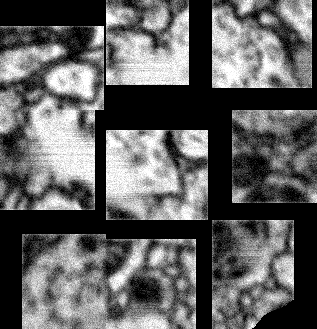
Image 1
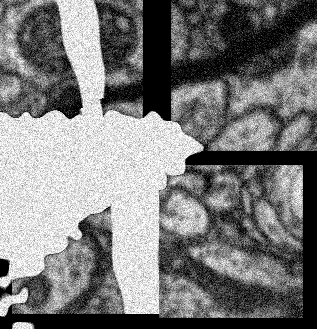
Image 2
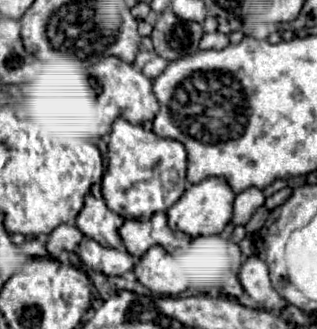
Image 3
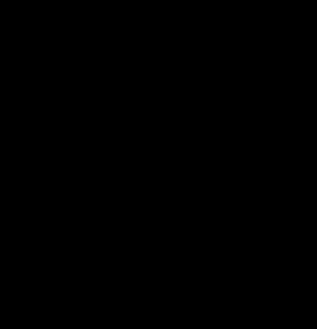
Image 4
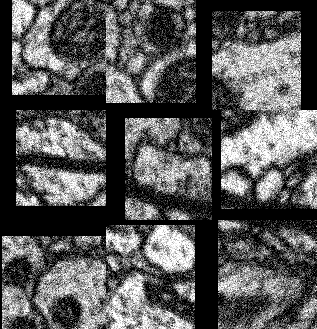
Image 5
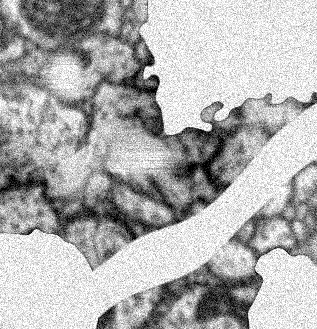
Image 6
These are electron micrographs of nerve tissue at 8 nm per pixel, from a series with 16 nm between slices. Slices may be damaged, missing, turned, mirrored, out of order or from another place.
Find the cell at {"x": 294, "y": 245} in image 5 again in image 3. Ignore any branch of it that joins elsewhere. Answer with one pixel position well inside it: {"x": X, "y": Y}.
{"x": 254, "y": 273}

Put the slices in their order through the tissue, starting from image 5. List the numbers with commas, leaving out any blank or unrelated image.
5, 2, 3, 6, 1

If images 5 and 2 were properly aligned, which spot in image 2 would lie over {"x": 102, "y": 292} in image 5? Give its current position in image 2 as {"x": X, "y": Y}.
{"x": 75, "y": 265}

